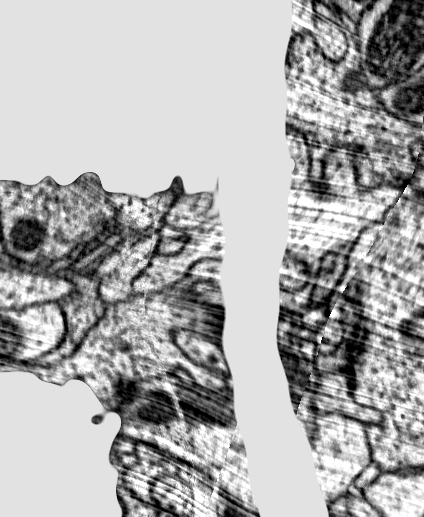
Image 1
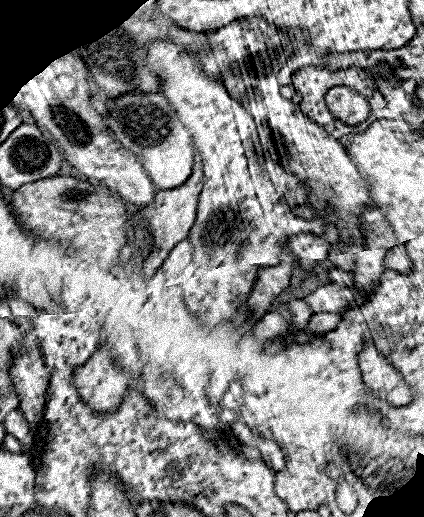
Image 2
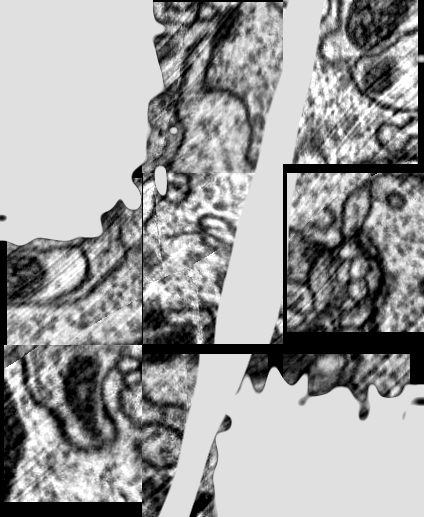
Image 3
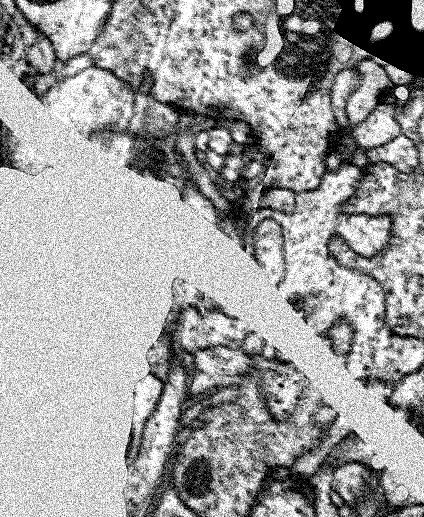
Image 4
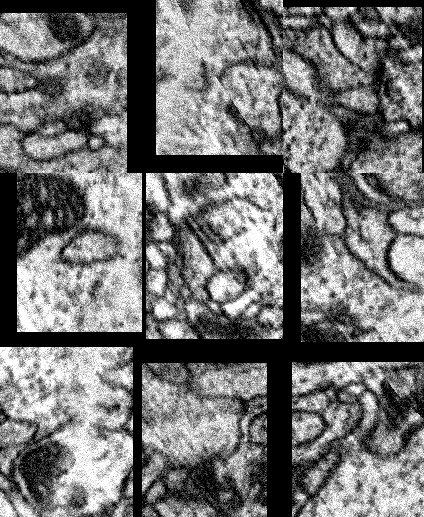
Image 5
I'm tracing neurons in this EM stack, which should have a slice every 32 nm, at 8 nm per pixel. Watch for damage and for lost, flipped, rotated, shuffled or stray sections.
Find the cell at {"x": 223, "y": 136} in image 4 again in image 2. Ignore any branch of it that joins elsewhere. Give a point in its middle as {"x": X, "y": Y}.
{"x": 331, "y": 298}

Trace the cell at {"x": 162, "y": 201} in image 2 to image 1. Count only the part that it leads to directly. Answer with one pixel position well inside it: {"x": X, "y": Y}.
{"x": 86, "y": 311}

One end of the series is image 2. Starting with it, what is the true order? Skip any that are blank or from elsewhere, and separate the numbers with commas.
2, 5, 3, 1, 4

